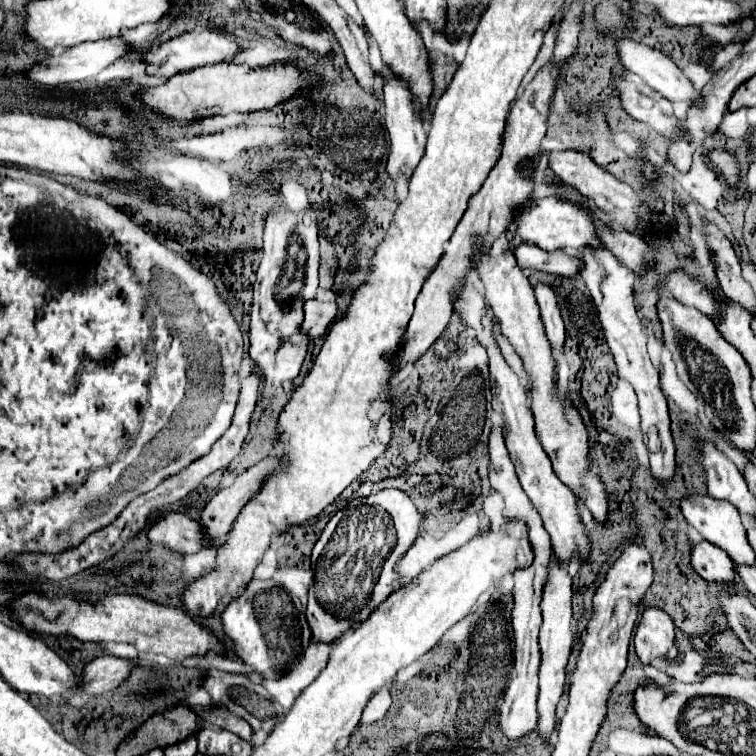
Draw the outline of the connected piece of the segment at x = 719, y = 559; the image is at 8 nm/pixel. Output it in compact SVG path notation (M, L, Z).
M706 540L690 544L690 562L704 580L734 582L736 578L734 562L728 558L728 554Z

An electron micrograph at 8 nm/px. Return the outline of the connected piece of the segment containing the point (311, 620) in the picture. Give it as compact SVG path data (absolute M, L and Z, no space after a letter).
M388 488L380 490L376 494L370 494L366 498L354 498L344 502L338 512L330 518L326 524L322 536L318 538L314 550L312 550L312 572L314 572L314 600L308 598L306 606L306 620L312 630L314 642L336 642L340 636L344 636L356 622L362 622L368 618L374 608L384 602L392 590L396 590L396 584L400 582L400 574L396 572L396 566L404 552L414 544L416 536L420 534L424 514L418 512L410 496L402 490Z

